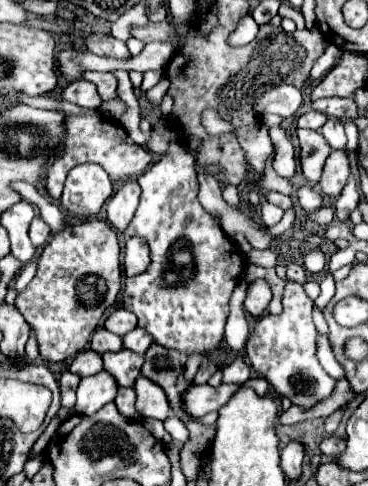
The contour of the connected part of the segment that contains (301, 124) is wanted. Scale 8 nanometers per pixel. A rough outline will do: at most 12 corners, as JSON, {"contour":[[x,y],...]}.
{"contour":[[306,112],[298,128],[320,130],[328,118],[322,112]]}

